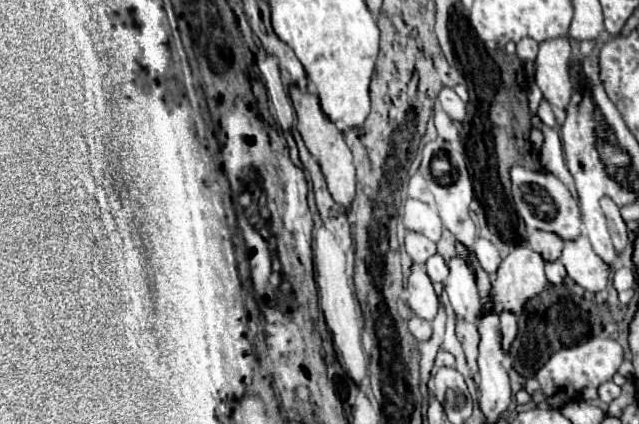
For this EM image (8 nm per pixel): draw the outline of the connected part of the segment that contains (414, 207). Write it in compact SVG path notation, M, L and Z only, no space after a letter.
M407 198L405 212L403 212L403 222L405 222L407 230L419 232L433 242L437 242L441 238L443 222L441 222L439 214L429 204L425 204L421 200Z

